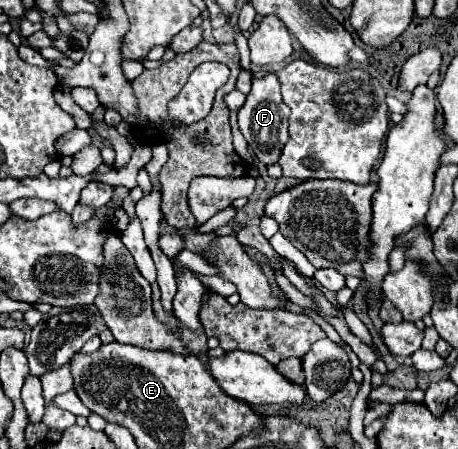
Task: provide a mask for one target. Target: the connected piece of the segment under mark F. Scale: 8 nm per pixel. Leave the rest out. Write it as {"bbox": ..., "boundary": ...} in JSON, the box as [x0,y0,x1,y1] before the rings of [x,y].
{"bbox":[238,74,290,166],"boundary":[[[268,74],[264,78],[254,78],[252,80],[252,90],[248,92],[248,100],[238,112],[238,128],[248,142],[248,150],[264,166],[272,166],[280,160],[282,148],[288,142],[288,114],[290,114],[290,110],[282,102],[278,78],[274,74]]]}

